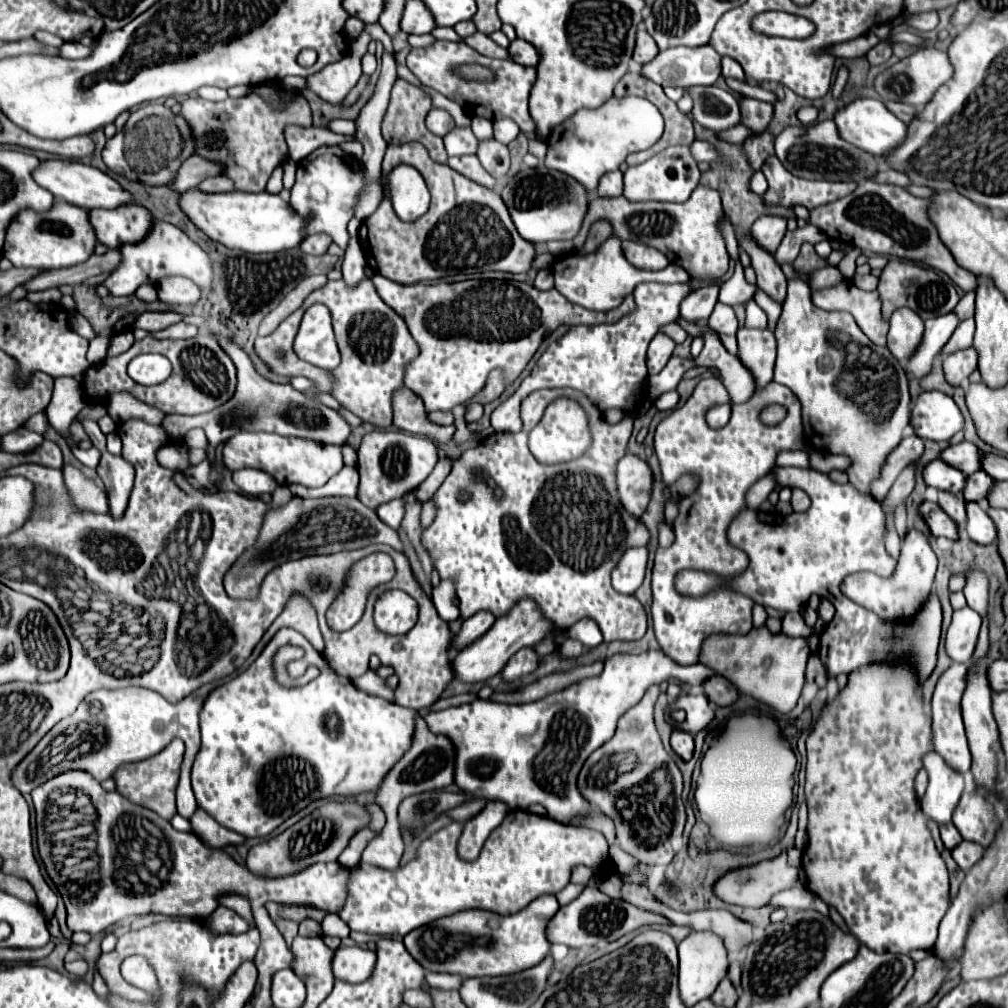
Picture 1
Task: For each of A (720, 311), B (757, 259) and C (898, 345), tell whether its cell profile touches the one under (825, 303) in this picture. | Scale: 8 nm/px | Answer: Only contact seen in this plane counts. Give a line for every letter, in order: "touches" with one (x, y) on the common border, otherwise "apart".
A: apart
B: apart
C: touches (887, 331)

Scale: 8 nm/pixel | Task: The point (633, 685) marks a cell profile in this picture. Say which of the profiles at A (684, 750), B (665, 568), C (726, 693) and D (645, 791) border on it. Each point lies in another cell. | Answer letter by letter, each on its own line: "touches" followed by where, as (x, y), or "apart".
A: apart
B: touches (670, 657)
C: touches (707, 679)
D: touches (603, 744)

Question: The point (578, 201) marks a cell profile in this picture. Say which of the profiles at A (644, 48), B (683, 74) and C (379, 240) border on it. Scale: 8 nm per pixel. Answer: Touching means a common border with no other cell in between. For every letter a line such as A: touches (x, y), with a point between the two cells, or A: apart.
A: apart
B: apart
C: touches (513, 222)

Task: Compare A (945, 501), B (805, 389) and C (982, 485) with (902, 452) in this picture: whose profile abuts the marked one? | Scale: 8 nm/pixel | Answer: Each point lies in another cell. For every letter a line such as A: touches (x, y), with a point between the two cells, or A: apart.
A: apart
B: touches (884, 463)
C: apart

